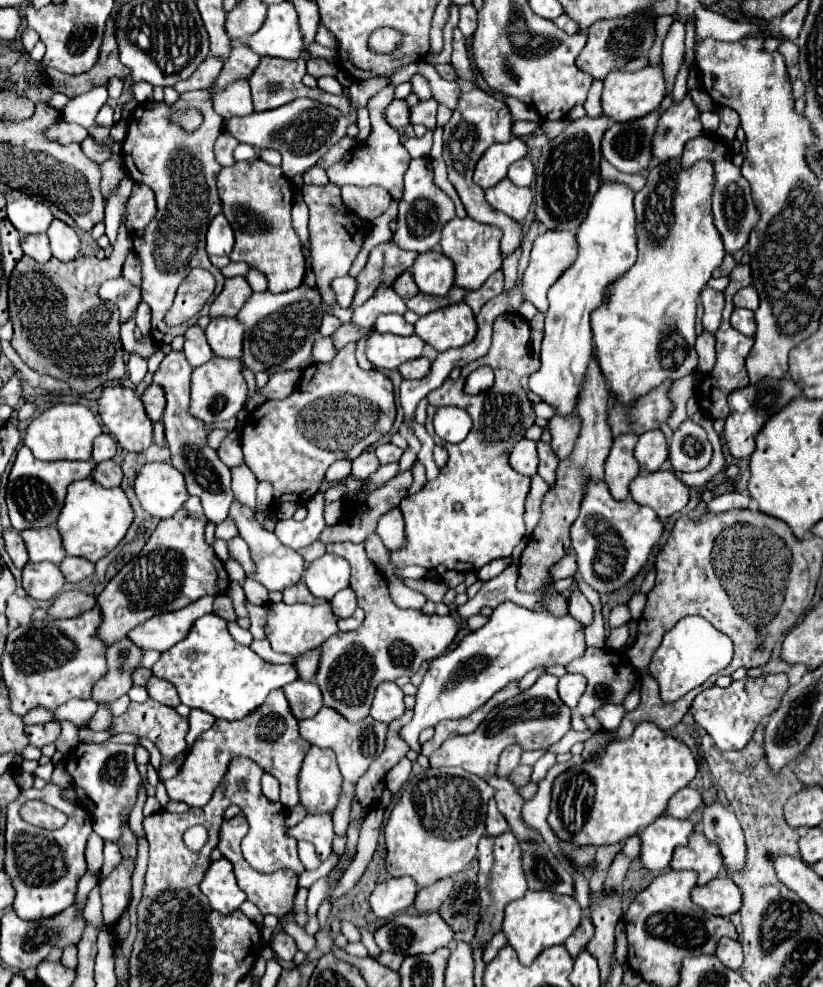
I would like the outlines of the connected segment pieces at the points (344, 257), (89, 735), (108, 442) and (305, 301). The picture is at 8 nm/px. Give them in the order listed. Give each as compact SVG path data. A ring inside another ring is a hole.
M304 184L302 186L302 198L304 198L304 202L306 202L308 210L310 210L308 230L310 230L310 254L312 254L312 262L314 262L316 284L322 290L322 298L328 304L336 304L332 288L330 288L330 282L336 276L348 274L356 254L364 246L366 232L368 232L370 224L360 220L360 216L356 216L350 208L346 208L342 204L340 188L336 188L334 184L328 184L328 186Z
M80 728L80 740L82 742L108 742L112 738L110 732L94 732L90 728Z
M100 434L96 440L94 440L94 452L92 452L92 460L98 464L98 462L104 462L104 460L112 460L114 454L116 454L116 440L110 436L110 434Z
M306 284L282 294L272 292L252 294L242 306L242 310L236 314L236 320L240 320L240 324L244 326L242 362L252 372L266 370L268 374L310 366L312 344L318 334L322 312L324 310L320 294L308 288Z

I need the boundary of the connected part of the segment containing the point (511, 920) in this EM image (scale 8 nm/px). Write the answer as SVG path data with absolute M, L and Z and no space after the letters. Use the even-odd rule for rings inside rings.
M528 890L524 898L514 900L506 906L506 916L502 930L508 944L514 946L522 964L532 964L532 960L548 946L564 944L564 940L578 928L582 918L580 904L572 896L560 896L556 892L532 892Z

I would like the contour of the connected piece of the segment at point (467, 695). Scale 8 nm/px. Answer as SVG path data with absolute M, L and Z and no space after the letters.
M504 602L494 608L486 626L468 634L454 650L448 650L430 662L430 668L416 692L414 716L400 730L400 738L408 742L412 750L420 752L418 734L424 728L436 726L442 720L466 718L504 686L522 680L530 670L556 664L568 666L574 658L584 656L584 652L584 624L574 616L554 616L546 610L528 610L524 606Z

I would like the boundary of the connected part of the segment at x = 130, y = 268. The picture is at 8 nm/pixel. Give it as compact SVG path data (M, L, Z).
M132 252L126 262L124 262L124 268L122 268L122 276L136 288L140 288L140 260L138 256Z

